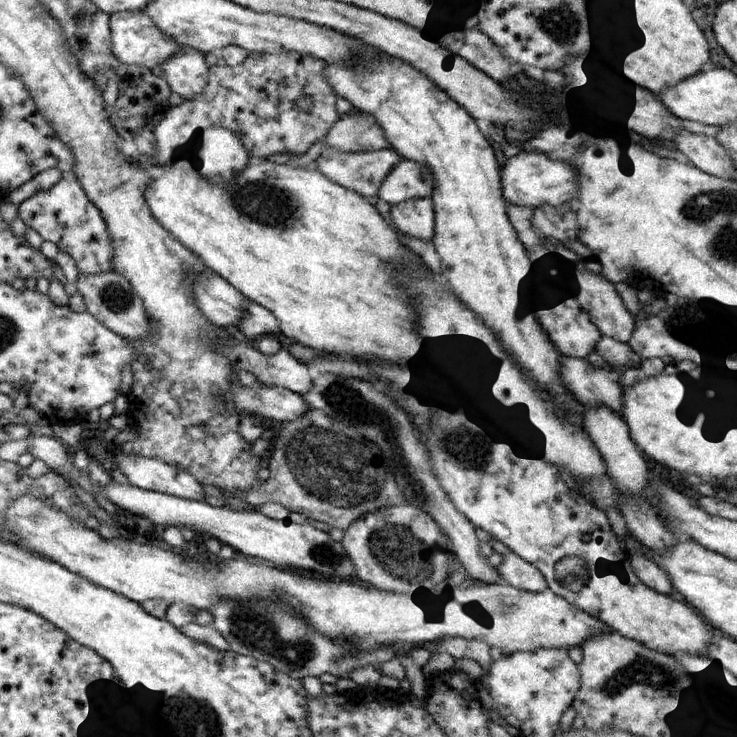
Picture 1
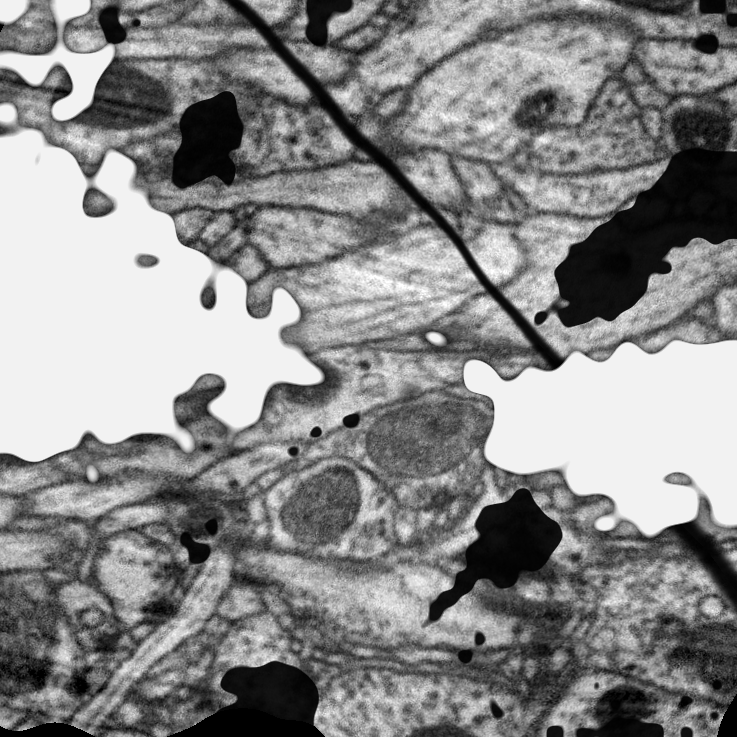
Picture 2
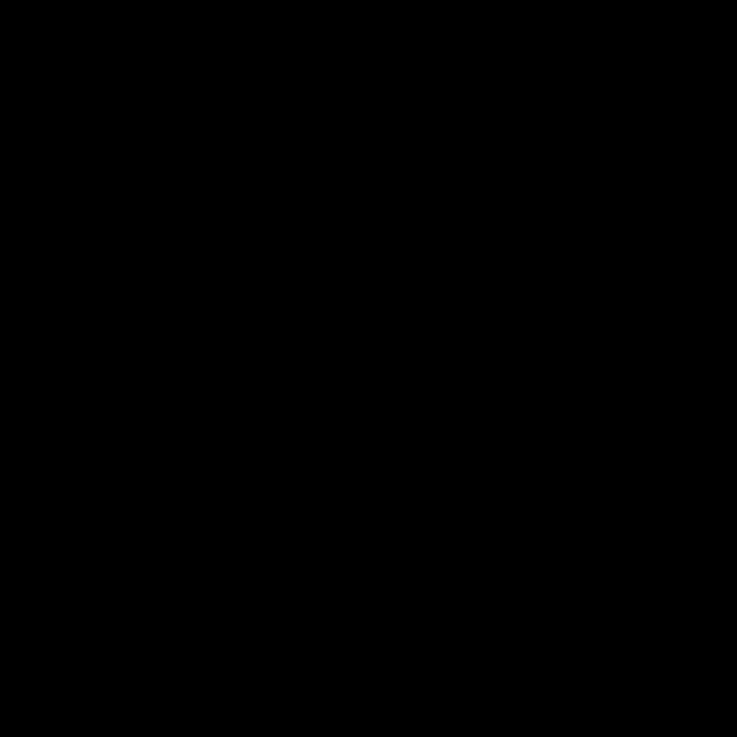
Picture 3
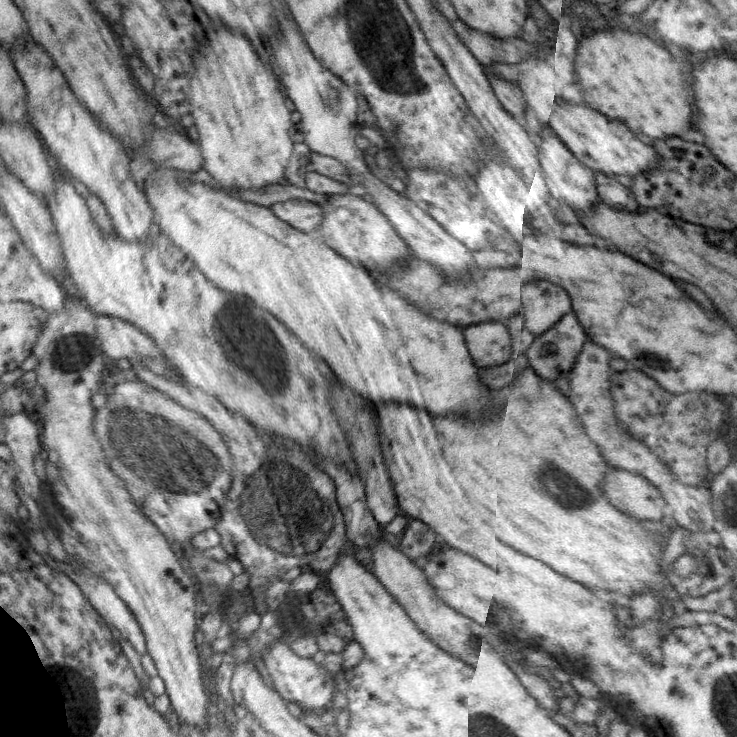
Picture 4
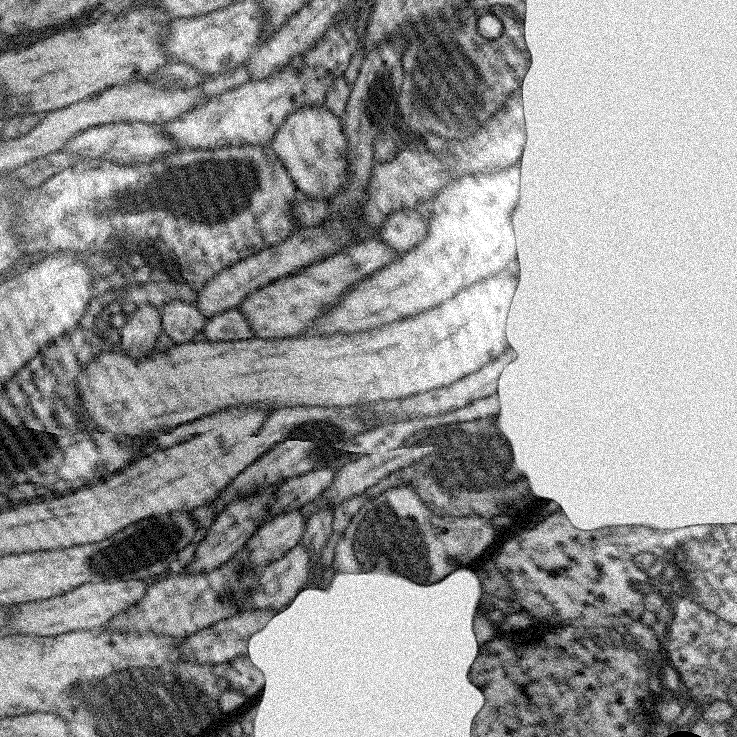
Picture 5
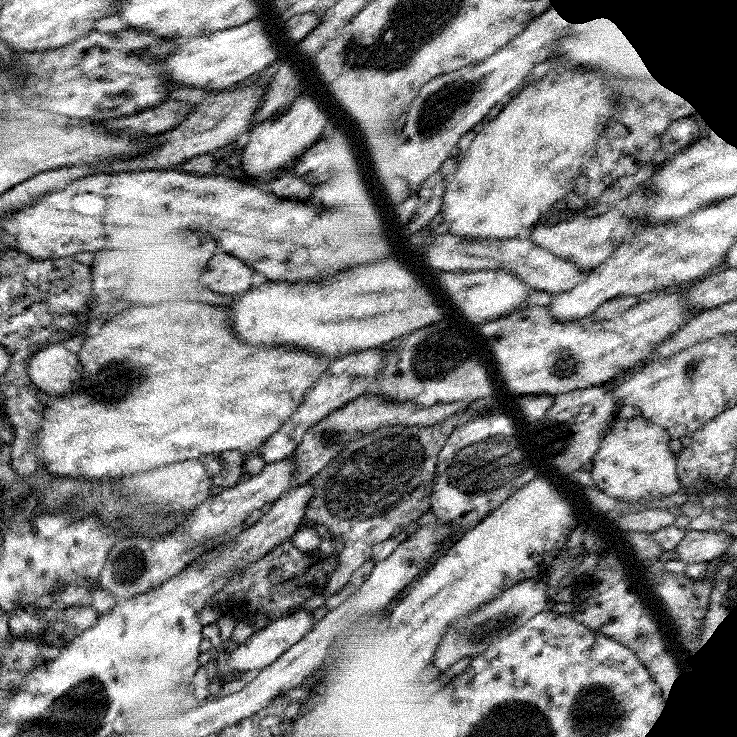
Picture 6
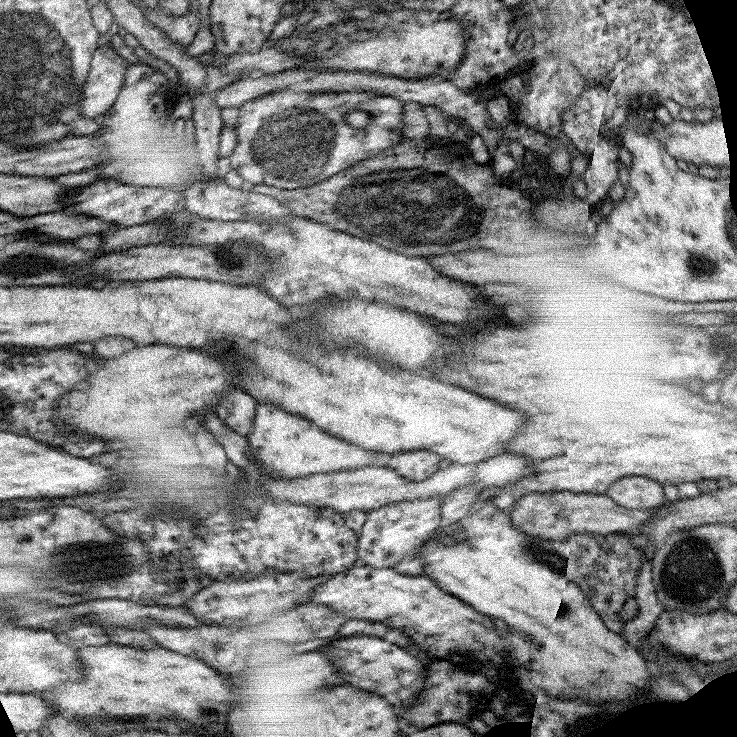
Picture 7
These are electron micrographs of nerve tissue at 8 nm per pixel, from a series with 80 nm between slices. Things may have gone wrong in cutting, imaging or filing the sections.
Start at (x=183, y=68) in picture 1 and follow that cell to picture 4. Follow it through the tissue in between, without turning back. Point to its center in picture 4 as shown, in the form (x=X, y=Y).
(x=690, y=509)

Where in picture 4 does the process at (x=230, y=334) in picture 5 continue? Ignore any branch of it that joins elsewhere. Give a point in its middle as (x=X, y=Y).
(x=302, y=214)

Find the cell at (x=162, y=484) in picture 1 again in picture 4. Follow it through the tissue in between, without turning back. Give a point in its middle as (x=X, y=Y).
(x=297, y=679)

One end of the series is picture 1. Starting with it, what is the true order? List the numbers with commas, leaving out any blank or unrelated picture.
1, 6, 4, 2, 7, 5

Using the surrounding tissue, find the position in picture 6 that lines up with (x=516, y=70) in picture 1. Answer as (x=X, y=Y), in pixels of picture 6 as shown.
(x=157, y=112)

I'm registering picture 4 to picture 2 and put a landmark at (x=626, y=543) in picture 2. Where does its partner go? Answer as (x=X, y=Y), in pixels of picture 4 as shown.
(x=282, y=703)

